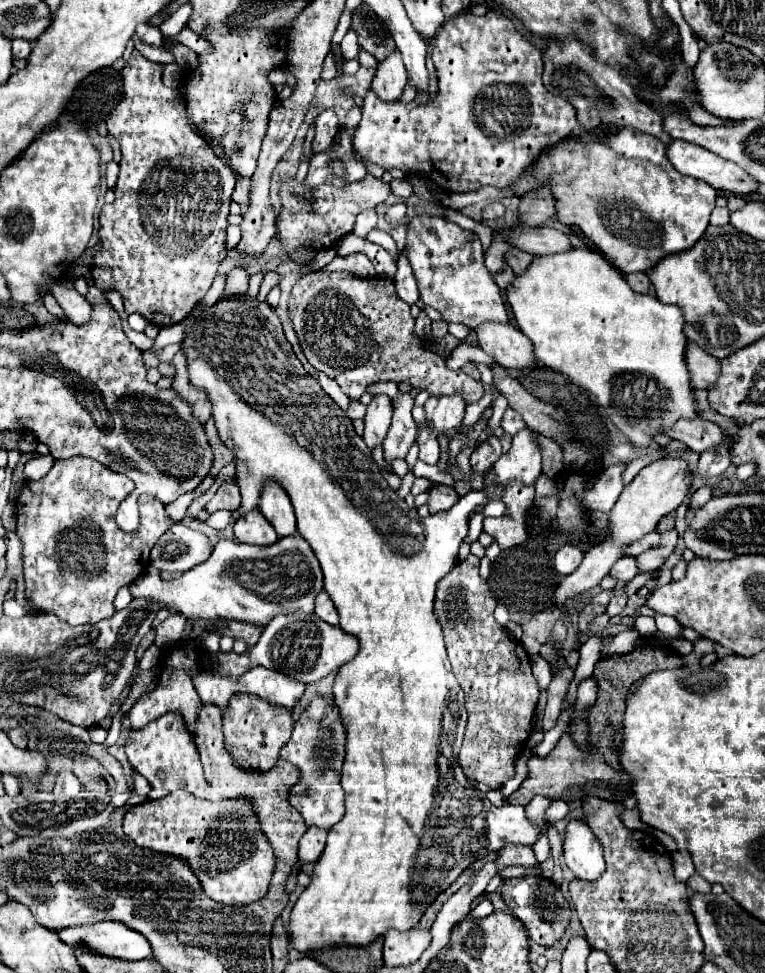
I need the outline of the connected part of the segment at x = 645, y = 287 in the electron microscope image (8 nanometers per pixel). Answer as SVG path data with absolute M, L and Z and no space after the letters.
M635 272L635 274L627 274L625 280L629 282L629 286L635 290L635 292L641 292L641 294L647 294L649 292L649 278L643 274L643 272Z

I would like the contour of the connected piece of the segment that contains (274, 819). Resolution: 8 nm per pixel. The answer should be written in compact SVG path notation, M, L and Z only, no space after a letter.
M201 704L197 720L195 720L195 734L197 734L197 748L199 748L199 756L203 762L203 776L209 784L211 790L215 790L221 798L249 798L263 832L267 834L267 838L271 840L271 846L275 850L275 858L277 858L277 868L275 868L275 876L271 880L271 894L265 896L259 904L253 904L253 924L265 924L265 928L257 928L253 934L269 934L273 928L275 918L281 916L281 912L287 906L289 894L287 894L287 878L297 862L297 844L301 840L301 836L307 830L307 824L303 820L303 816L299 816L299 812L287 802L291 788L299 782L299 768L295 768L291 762L287 760L279 760L275 764L275 768L271 768L271 772L267 774L259 774L259 772L241 772L241 768L235 768L235 764L231 762L231 756L225 750L223 744L223 732L221 732L221 708L215 704Z

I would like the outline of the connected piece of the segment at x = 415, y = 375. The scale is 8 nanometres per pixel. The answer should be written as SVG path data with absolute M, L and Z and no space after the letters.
M319 270L315 274L301 276L289 298L289 318L293 324L293 330L299 338L299 344L303 348L303 354L307 356L309 364L321 372L327 372L351 400L359 400L359 396L367 390L373 382L411 382L417 390L427 388L429 394L447 394L447 392L463 392L467 390L467 404L477 402L483 396L483 384L475 382L471 376L467 376L461 370L449 370L445 366L445 358L429 352L423 348L423 342L413 340L413 316L409 312L409 304L403 304L395 292L395 284L389 278L359 278L351 272L325 272Z

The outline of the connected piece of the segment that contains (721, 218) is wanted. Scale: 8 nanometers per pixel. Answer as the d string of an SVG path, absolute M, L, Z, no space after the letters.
M715 207L710 216L710 224L724 226L729 223L730 211L727 207Z

